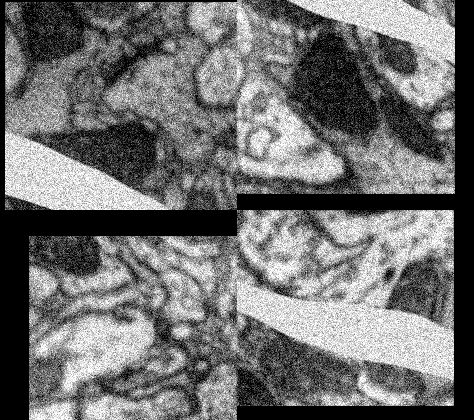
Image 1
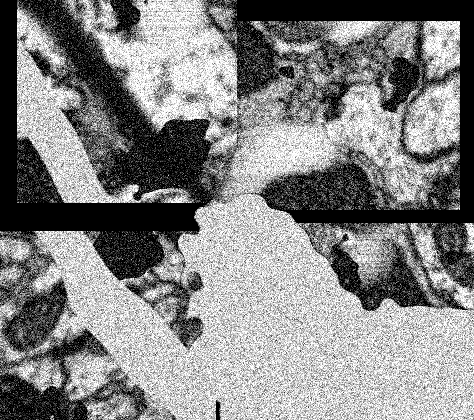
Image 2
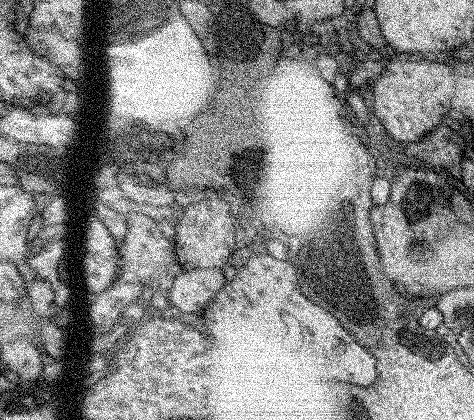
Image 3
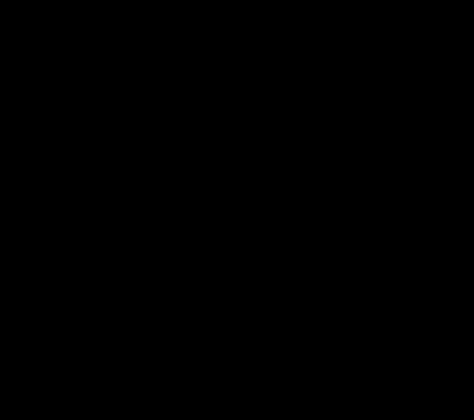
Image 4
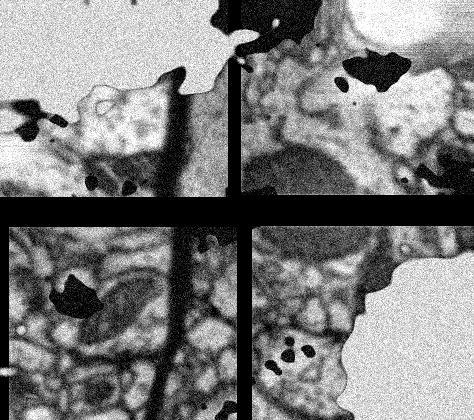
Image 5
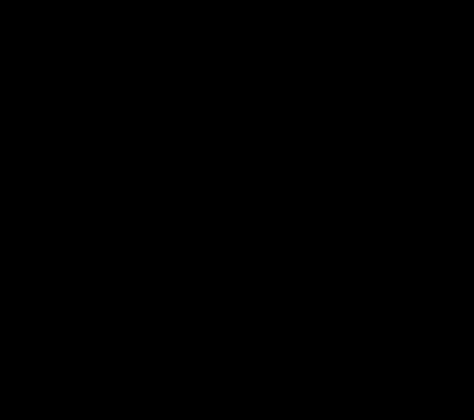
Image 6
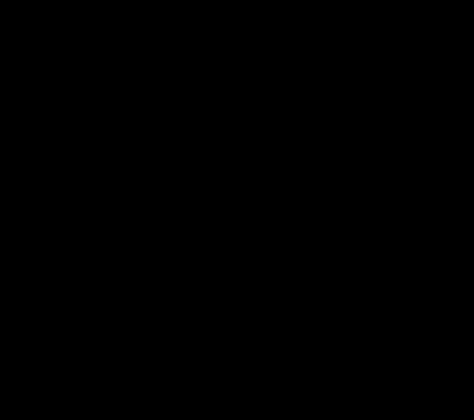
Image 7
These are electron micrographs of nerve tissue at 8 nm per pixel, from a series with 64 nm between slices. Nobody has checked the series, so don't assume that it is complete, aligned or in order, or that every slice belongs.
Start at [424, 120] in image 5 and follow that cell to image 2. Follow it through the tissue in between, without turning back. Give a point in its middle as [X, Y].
[442, 115]

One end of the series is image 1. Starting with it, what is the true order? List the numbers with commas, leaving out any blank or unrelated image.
1, 2, 3, 5

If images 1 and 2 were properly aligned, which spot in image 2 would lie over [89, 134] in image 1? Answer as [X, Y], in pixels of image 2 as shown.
[317, 173]

